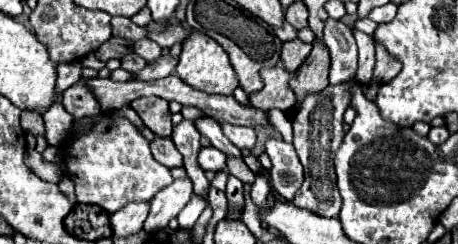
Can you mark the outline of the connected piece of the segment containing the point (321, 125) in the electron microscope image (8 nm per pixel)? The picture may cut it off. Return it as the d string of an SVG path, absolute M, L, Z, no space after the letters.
M356 77L342 83L342 85L328 85L318 93L310 93L298 107L294 119L294 147L304 167L304 183L298 189L292 203L300 209L308 209L322 217L338 217L342 209L342 197L336 187L336 173L334 173L334 151L340 147L344 139L344 111L350 107L352 101L352 85L356 85Z

